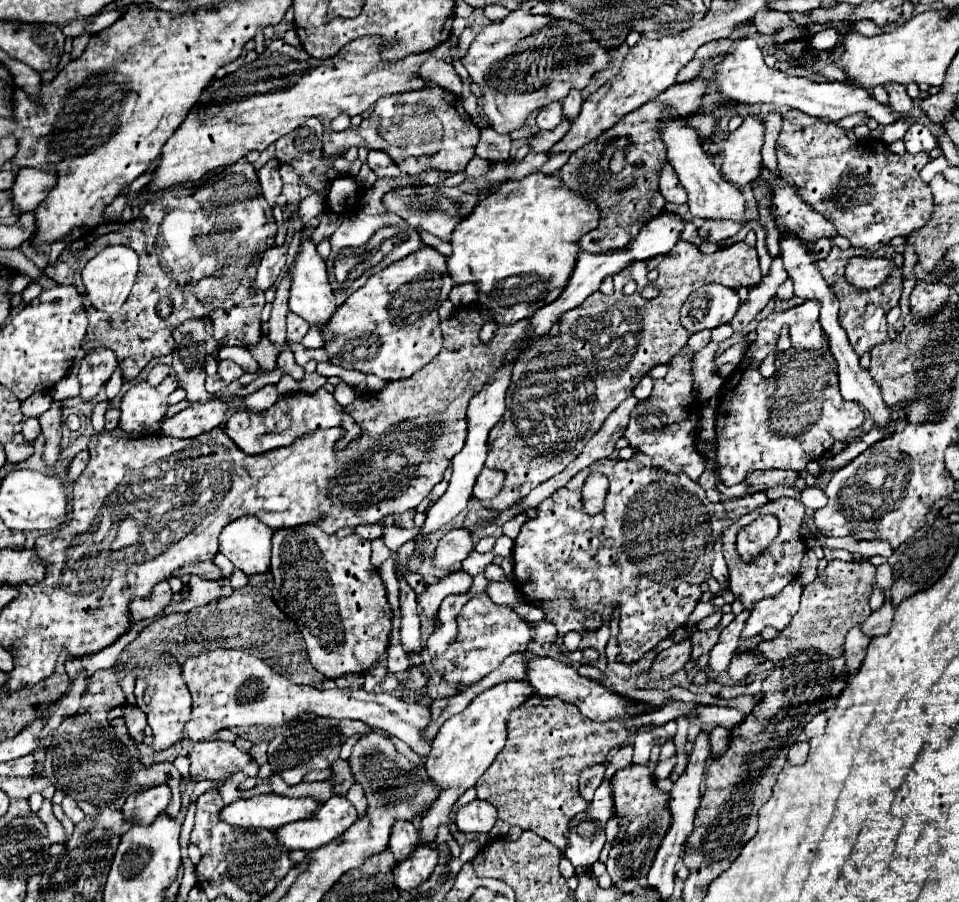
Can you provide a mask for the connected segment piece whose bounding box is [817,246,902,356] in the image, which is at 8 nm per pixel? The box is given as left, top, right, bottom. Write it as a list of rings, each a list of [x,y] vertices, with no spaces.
[[[833,246],[831,254],[825,260],[817,260],[817,266],[823,274],[823,278],[827,280],[827,284],[831,286],[831,290],[835,292],[835,296],[841,302],[841,310],[839,310],[839,324],[845,328],[849,342],[853,346],[853,350],[863,356],[865,352],[871,352],[877,342],[885,342],[887,340],[887,312],[889,308],[897,306],[902,292],[902,272],[901,270],[893,270],[893,274],[883,282],[883,286],[877,286],[875,290],[859,290],[855,286],[851,286],[845,278],[845,266],[847,266],[847,258],[851,256],[849,250],[839,250]]]

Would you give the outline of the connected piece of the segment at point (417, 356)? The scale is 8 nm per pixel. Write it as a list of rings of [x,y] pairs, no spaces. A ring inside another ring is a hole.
[[[421,244],[415,254],[371,276],[363,288],[353,292],[345,304],[337,308],[327,324],[335,340],[323,348],[329,352],[331,362],[341,368],[375,374],[387,380],[409,378],[441,350],[443,336],[437,310],[441,302],[447,300],[453,286],[455,282],[451,282],[447,274],[447,258],[435,248]]]

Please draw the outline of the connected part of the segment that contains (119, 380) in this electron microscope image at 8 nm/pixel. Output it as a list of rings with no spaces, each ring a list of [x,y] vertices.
[[[119,368],[113,372],[113,378],[107,382],[107,386],[105,386],[105,392],[107,392],[107,400],[113,400],[117,394],[119,394],[119,390],[121,390],[121,386],[123,386],[123,376],[121,376],[121,372],[119,372]]]

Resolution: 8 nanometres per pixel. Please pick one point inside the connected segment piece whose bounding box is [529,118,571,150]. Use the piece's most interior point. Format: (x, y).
(540, 140)

